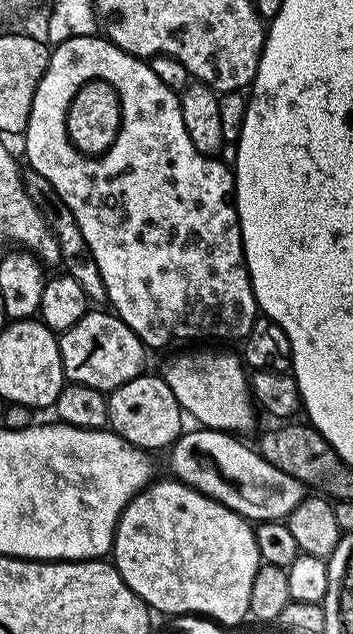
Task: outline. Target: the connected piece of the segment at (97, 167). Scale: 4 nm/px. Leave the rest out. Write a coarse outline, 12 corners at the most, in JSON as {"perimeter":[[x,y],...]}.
{"perimeter":[[105,36],[24,135],[143,345],[260,314],[234,171]]}

